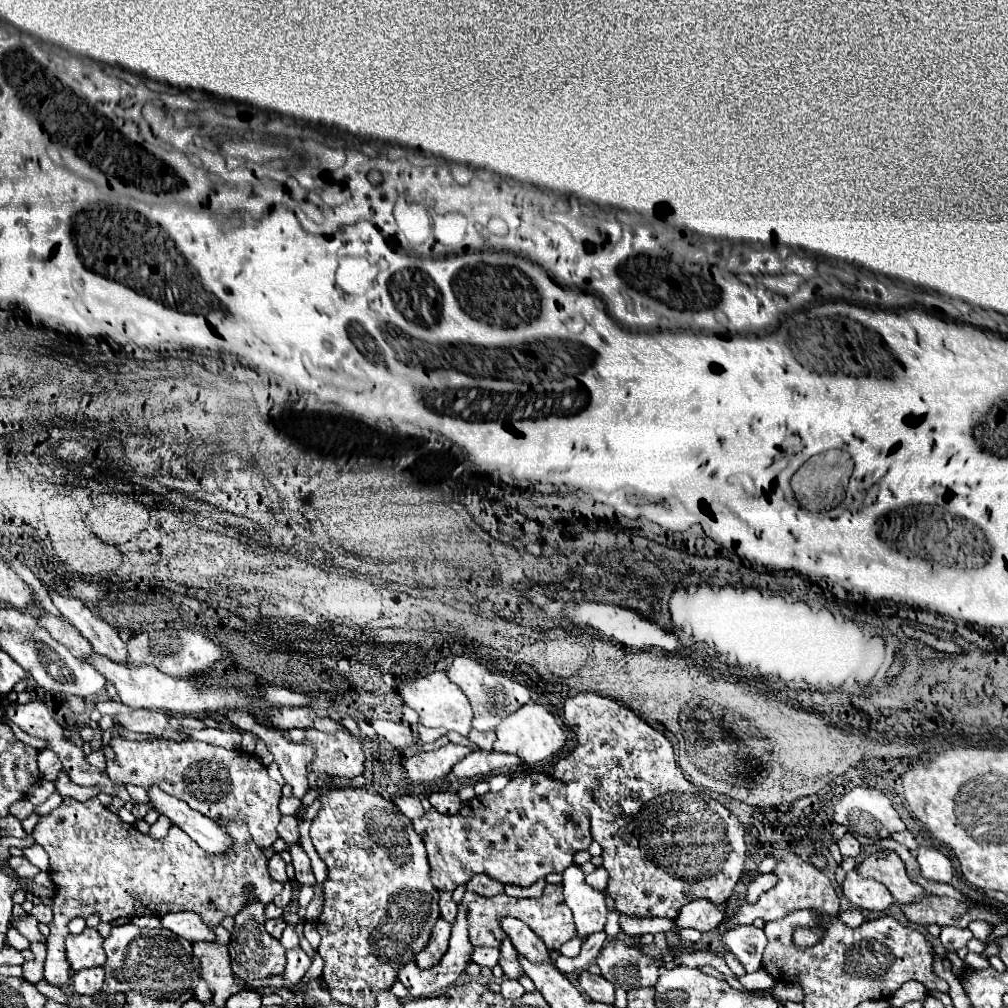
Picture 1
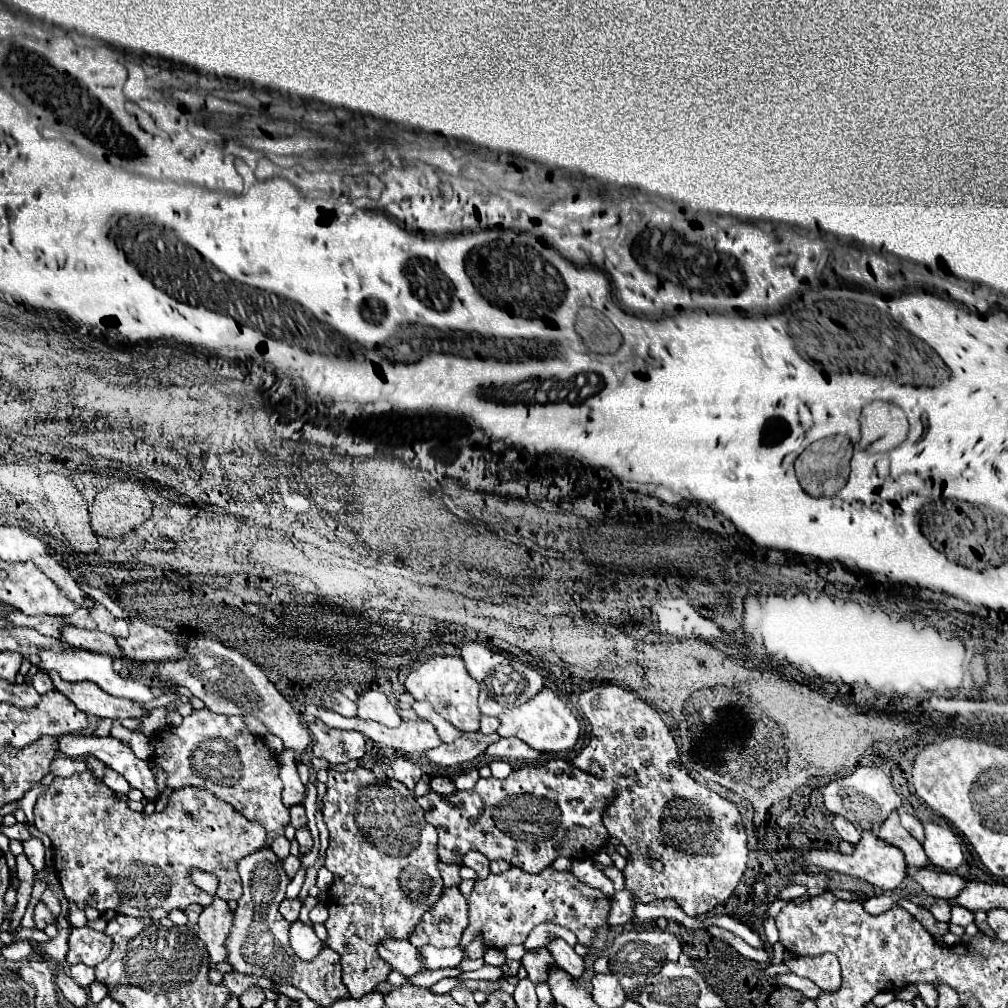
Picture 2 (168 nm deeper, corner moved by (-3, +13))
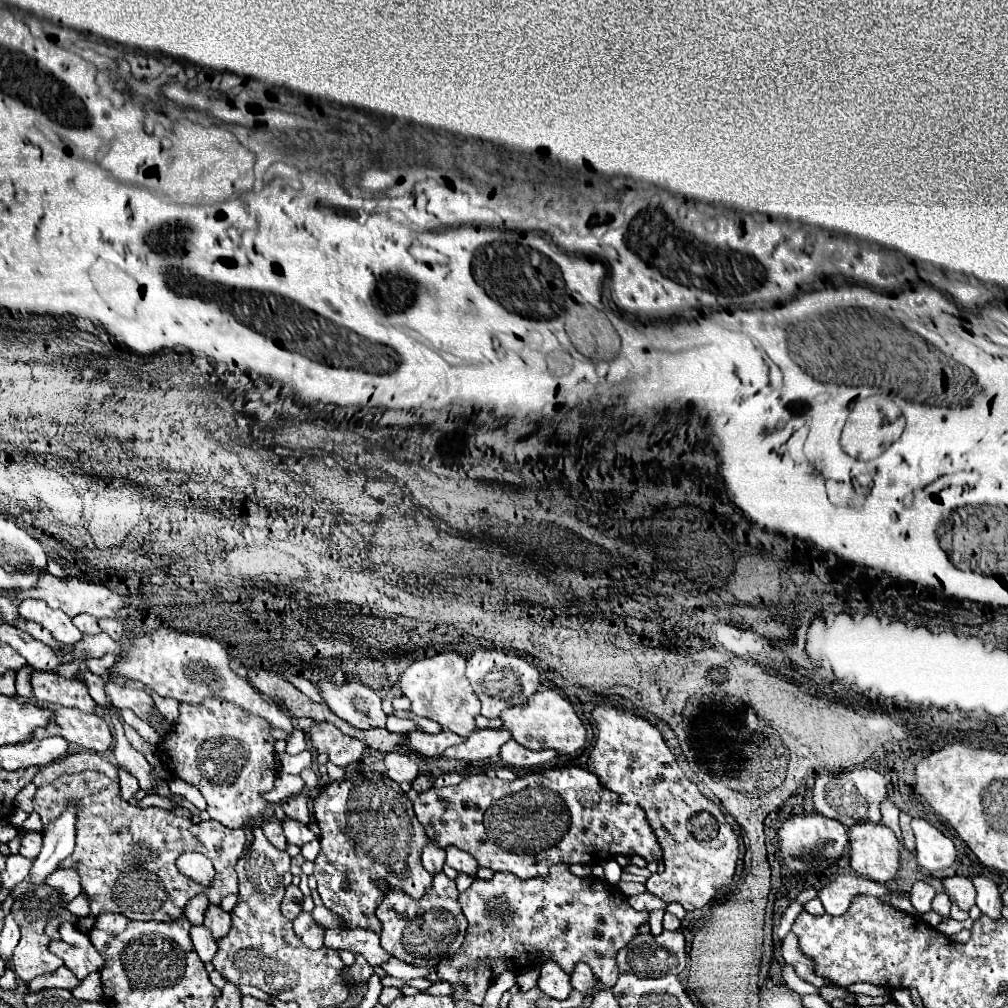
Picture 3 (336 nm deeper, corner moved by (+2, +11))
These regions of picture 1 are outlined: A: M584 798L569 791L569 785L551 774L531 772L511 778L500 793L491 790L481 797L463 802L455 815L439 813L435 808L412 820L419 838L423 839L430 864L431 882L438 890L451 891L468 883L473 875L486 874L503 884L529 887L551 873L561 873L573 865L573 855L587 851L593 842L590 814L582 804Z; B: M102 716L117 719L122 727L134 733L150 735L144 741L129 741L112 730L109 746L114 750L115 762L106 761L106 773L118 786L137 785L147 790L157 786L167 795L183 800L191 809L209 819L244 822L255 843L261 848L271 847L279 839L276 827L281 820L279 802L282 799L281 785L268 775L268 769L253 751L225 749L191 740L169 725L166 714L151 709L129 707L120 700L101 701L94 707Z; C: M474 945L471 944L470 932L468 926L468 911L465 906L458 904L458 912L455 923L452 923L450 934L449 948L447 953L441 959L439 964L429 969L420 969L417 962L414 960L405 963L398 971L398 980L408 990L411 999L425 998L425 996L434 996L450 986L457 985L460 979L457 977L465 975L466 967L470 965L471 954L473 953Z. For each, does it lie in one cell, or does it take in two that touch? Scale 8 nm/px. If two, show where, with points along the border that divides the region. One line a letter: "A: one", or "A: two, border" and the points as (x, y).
A: one
B: two, border (150, 738), (170, 738), (190, 739)
C: one

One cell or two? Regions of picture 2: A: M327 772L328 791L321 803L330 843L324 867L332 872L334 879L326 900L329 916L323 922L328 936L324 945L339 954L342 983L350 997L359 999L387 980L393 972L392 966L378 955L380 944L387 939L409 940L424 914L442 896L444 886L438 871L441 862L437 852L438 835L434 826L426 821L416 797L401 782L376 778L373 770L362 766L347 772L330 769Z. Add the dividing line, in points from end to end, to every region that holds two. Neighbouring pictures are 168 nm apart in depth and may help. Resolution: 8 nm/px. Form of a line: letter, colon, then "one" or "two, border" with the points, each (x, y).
A: one

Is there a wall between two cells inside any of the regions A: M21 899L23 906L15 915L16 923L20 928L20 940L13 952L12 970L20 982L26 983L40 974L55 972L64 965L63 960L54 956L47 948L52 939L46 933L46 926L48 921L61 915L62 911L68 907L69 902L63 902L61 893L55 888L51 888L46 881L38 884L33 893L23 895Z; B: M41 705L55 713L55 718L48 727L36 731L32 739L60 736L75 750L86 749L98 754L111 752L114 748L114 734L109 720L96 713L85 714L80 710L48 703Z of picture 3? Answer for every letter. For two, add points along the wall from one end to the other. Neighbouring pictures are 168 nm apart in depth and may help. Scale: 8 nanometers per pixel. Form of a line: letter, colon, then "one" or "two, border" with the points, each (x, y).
A: one
B: one

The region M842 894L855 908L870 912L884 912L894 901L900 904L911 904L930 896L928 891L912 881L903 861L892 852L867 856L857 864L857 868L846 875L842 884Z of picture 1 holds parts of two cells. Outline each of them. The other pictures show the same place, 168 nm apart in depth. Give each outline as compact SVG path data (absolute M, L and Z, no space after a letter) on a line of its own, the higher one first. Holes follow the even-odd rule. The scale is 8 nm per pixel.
M892 852L867 856L855 868L865 878L877 879L889 888L895 902L900 904L916 903L917 900L930 896L928 891L912 881L903 861Z
M855 869L846 875L846 879L842 884L842 894L855 908L870 912L884 912L895 901L889 888L885 887L883 883L877 881L877 879L862 877Z

